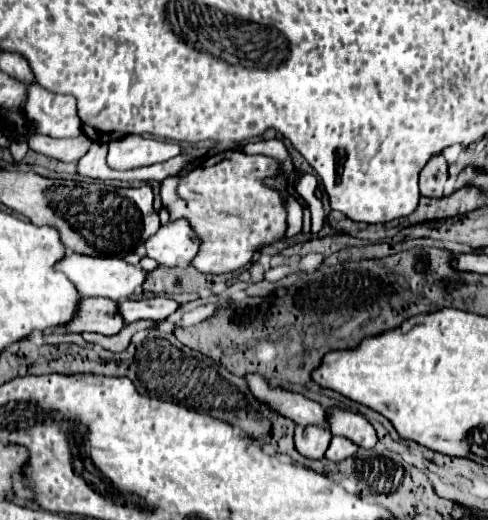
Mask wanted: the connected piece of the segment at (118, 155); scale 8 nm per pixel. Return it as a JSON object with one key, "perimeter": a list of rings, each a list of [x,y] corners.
{"perimeter":[[[128,136],[110,144],[108,166],[114,170],[132,170],[140,166],[167,161],[180,154],[178,144],[170,144],[166,140]]]}

